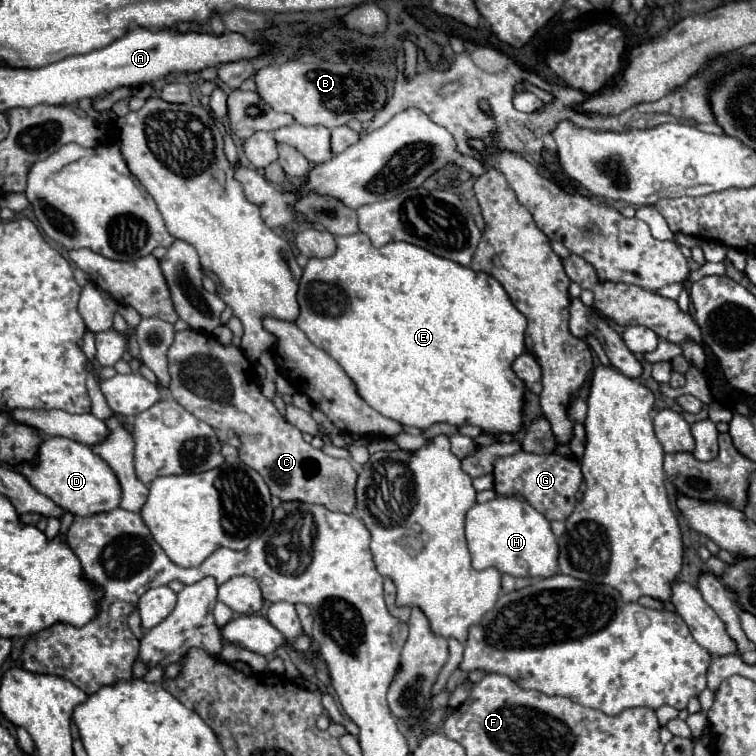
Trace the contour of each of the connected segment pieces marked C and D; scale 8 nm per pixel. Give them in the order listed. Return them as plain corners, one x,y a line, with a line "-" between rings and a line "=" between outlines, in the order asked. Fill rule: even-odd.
186,329
176,333
176,339
168,349
168,371
174,385
170,395
186,411
210,427
220,431
234,431
242,443
238,457
262,475
274,497
280,501
318,503
330,511
340,511
346,515
354,513
354,489
358,473
352,463
346,459
334,459
302,439
302,431
288,423
286,417
280,415
280,411
274,407
274,403
262,395
254,379
252,363
244,357
242,349
236,349
234,345
222,347
212,335
-
198,343
208,343
208,353
-
196,377
206,377
206,385
196,385
=
46,437
44,443
40,445
38,467
18,465
18,471
32,483
32,487
36,487
38,493
50,497
56,505
60,505
64,511
68,511
72,515
90,517
90,515
98,515
98,513
104,513
104,511
112,511
120,505
120,483
118,483
114,471
108,469
108,463
84,443
72,441
72,439
66,439
66,437

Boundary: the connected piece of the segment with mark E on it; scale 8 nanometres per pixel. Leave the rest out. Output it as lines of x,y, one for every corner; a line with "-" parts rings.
354,233
346,237
336,237
338,249
332,257
326,259
310,259
304,267
304,275
300,279
298,289
298,303
300,303
300,317
296,319
296,325
306,333
306,337
320,349
324,349
334,361
340,363
340,367
348,373
348,377
356,383
356,389
360,397
378,413
384,417
390,417
398,421
400,425
428,429
434,423
450,423
450,425
478,425
484,435
496,435
496,433
518,433
522,429
522,409
524,409
524,381
516,377
512,371
512,363
516,357
520,357
526,351
524,345
524,331
526,331
526,317
512,305
510,297
506,295
504,287
488,273
476,273
470,267
458,265
450,259
438,257
422,247
404,243
404,241
392,241
380,249
370,245
370,239
364,233

